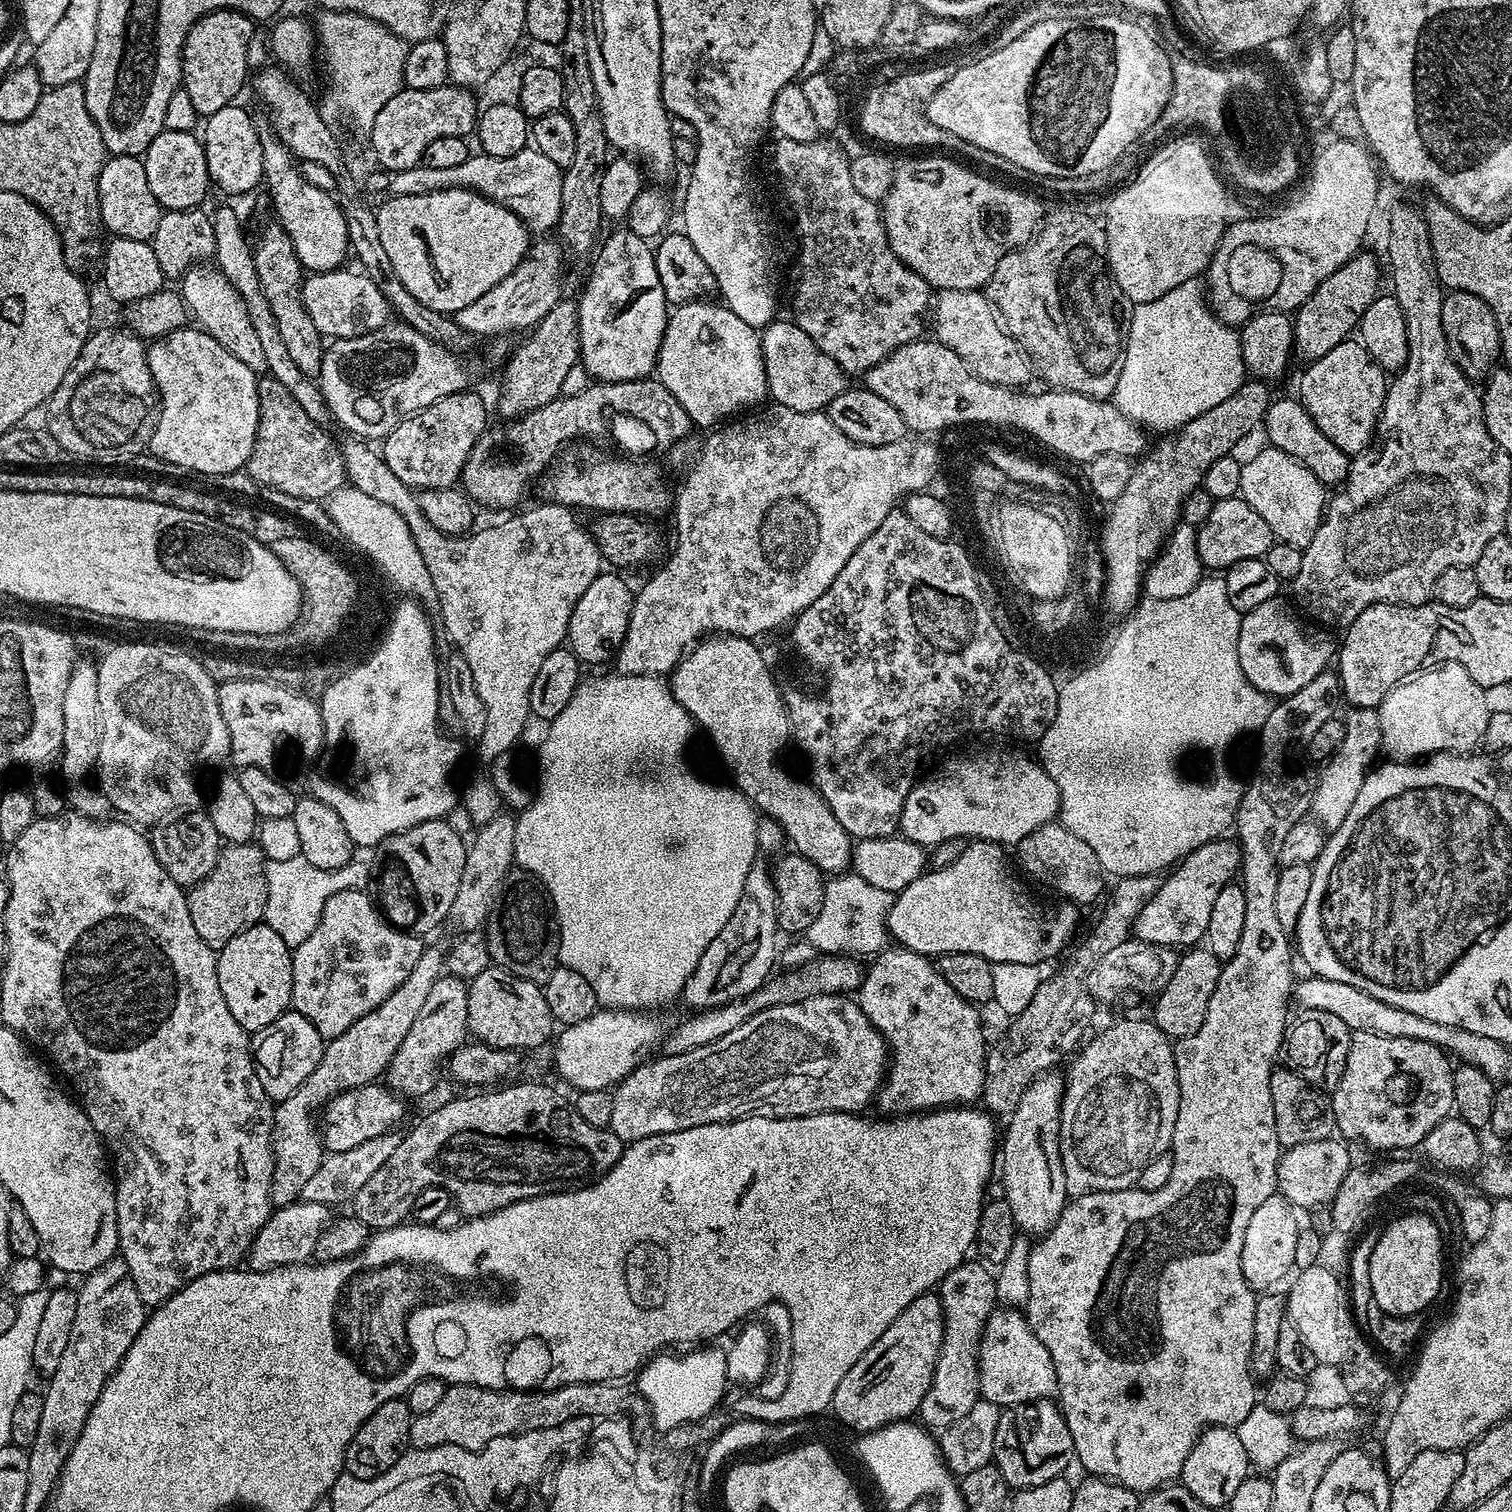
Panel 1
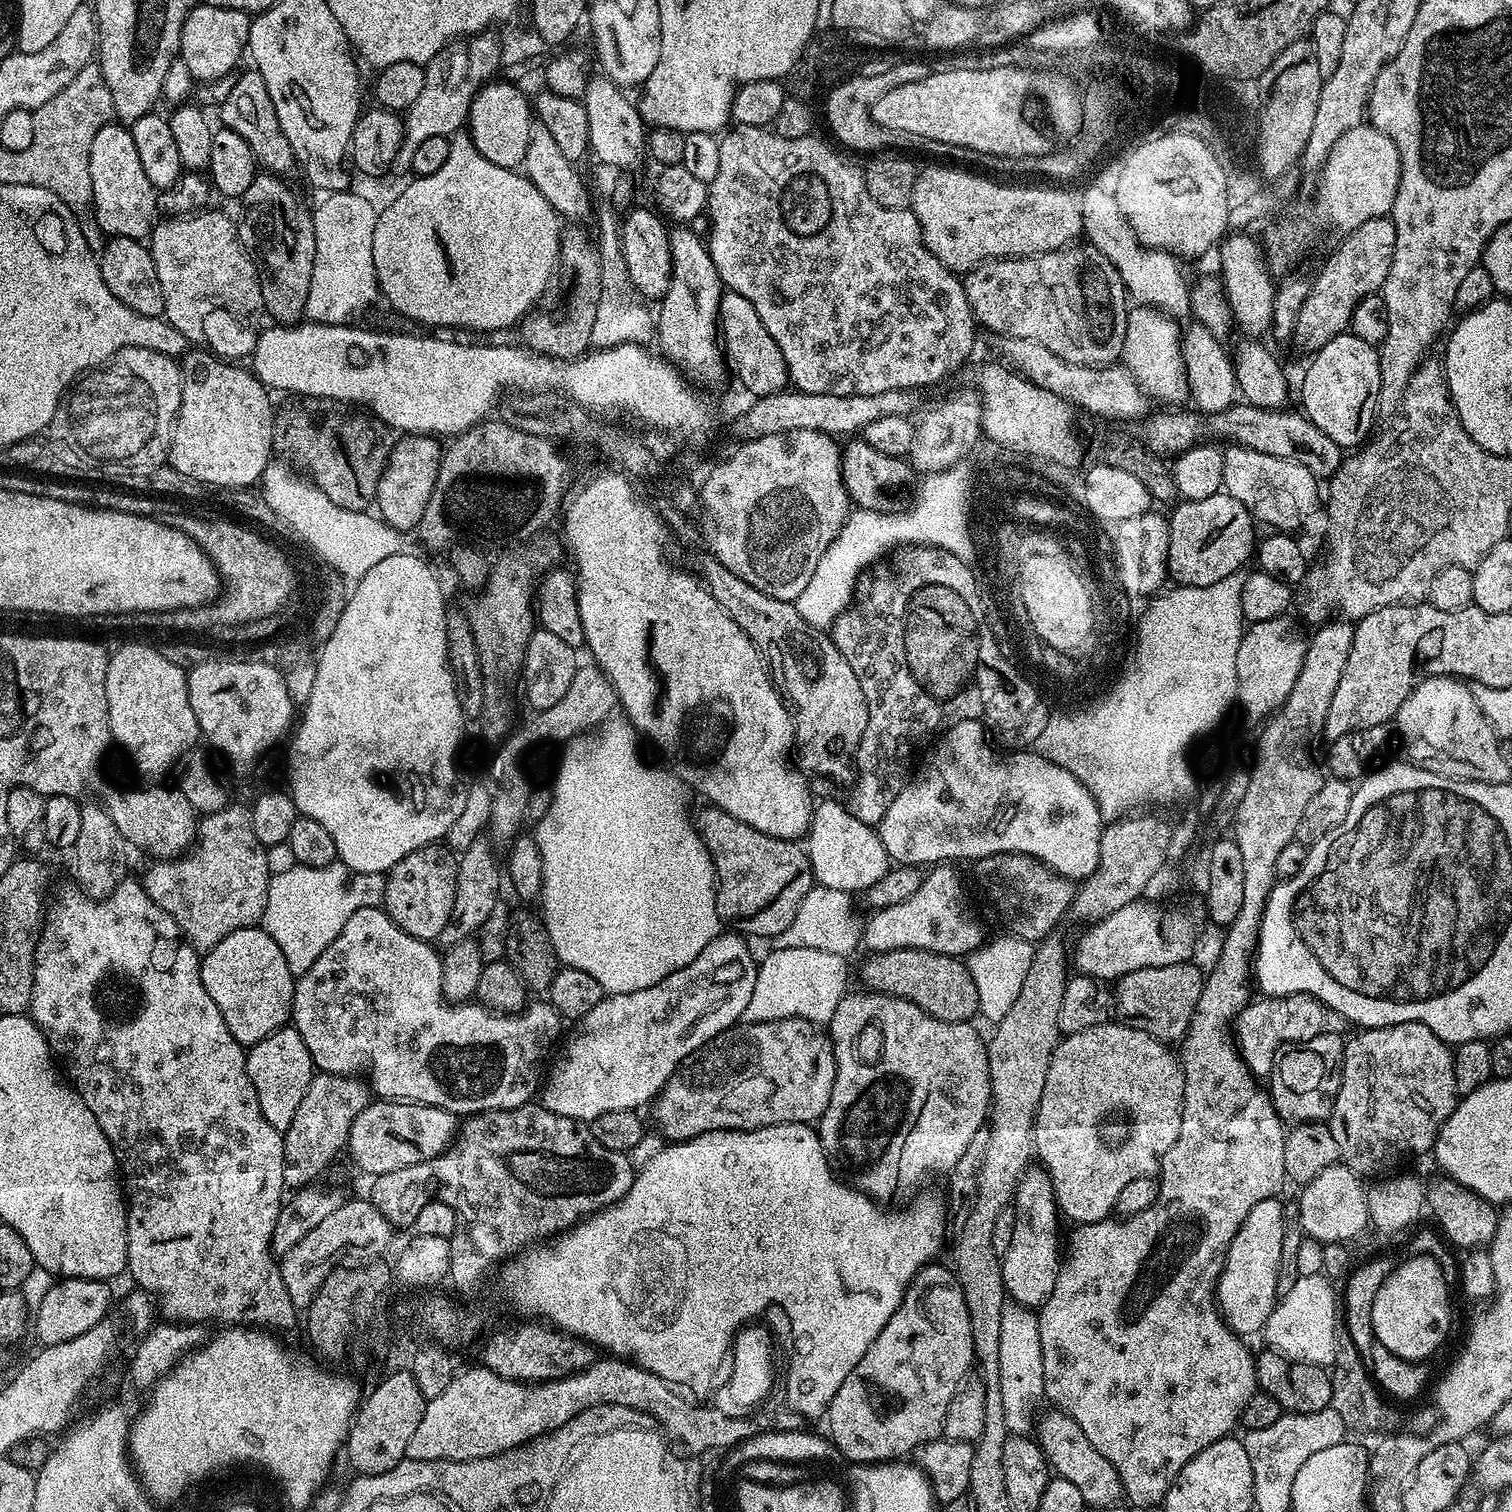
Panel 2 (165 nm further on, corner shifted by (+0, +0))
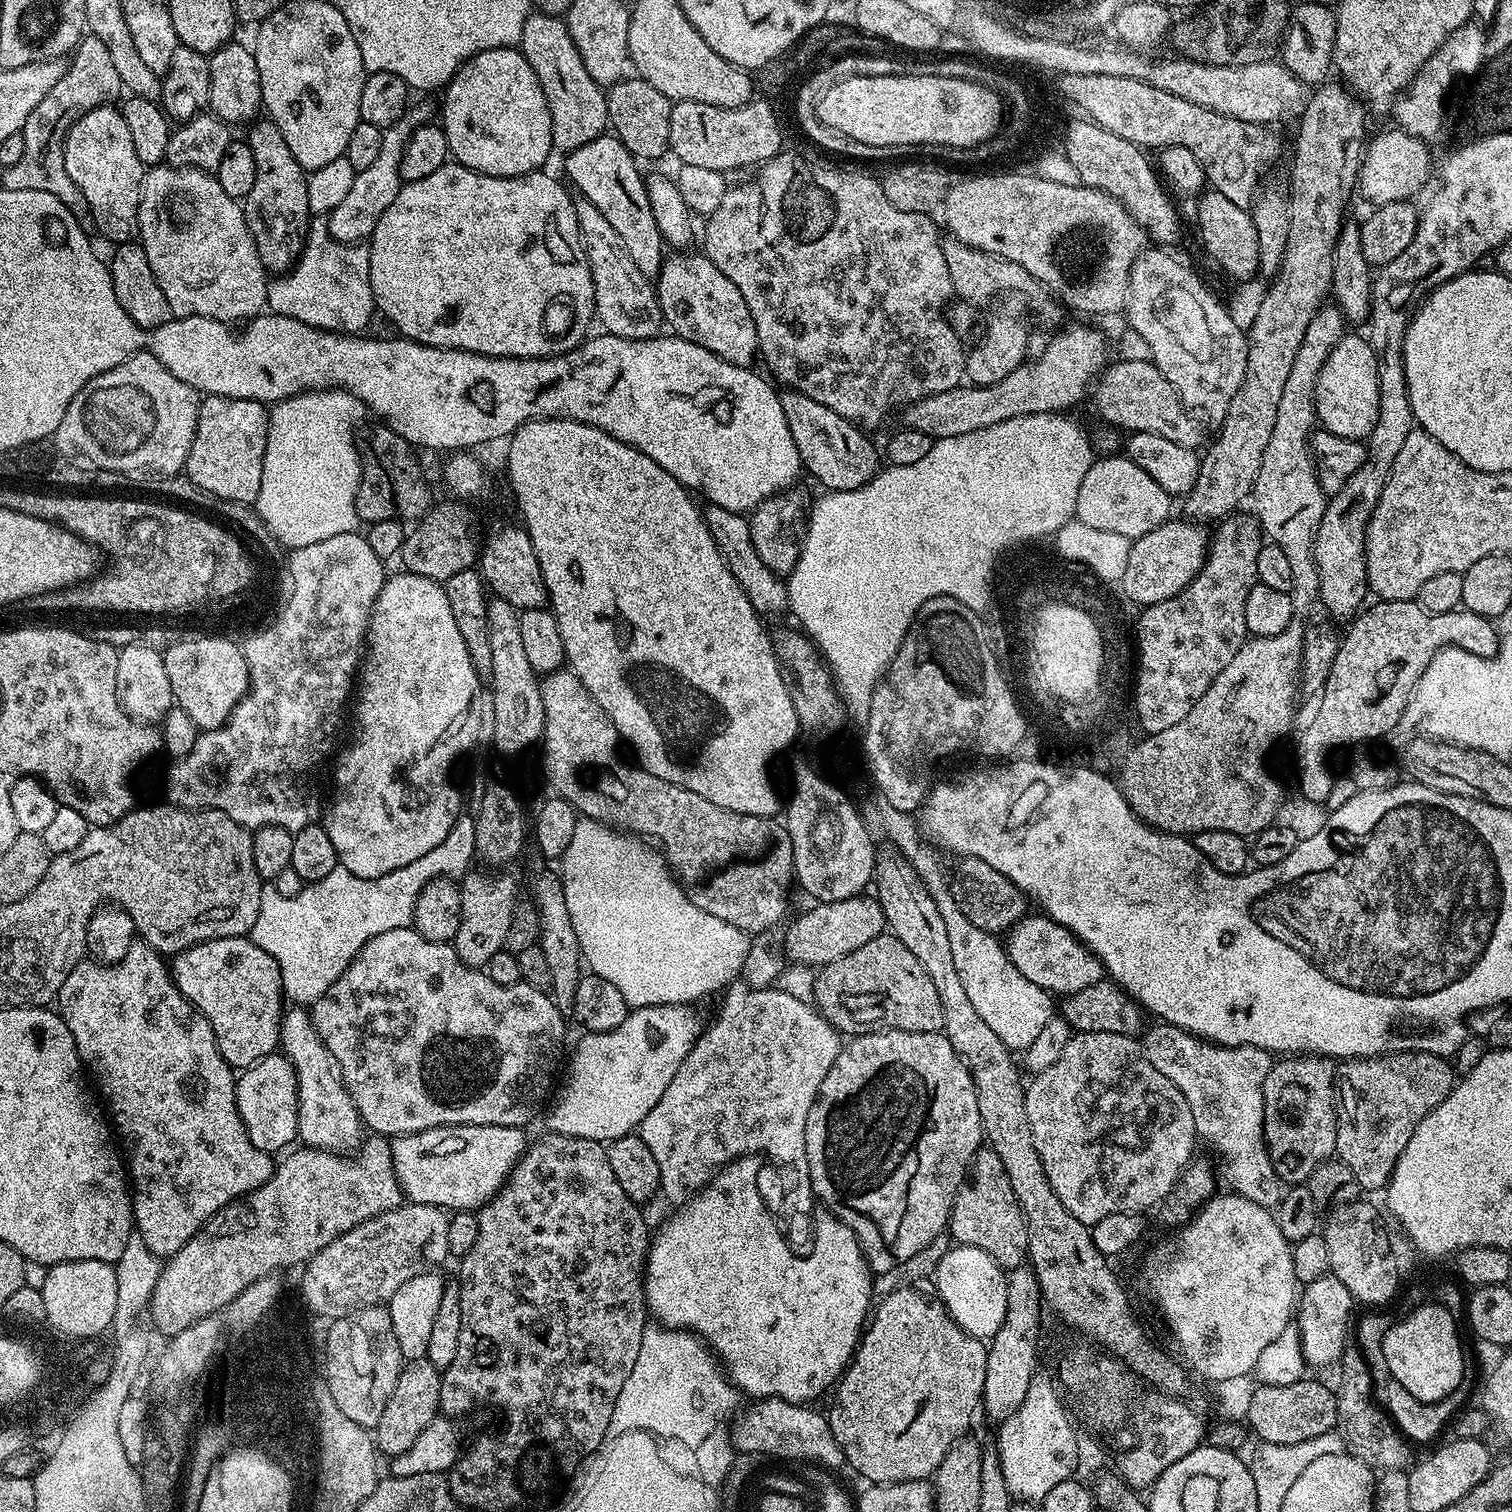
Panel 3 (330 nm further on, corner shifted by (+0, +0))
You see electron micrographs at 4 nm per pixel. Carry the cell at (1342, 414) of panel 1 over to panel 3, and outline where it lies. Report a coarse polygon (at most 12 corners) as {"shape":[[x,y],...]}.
{"shape":[[1363,335],[1330,350],[1319,427],[1364,440],[1378,422],[1378,362]]}

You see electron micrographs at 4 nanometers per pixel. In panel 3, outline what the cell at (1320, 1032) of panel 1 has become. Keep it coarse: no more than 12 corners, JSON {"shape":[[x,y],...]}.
{"shape":[[1292,1054],[1264,1083],[1264,1142],[1285,1185],[1336,1150],[1327,1056]]}

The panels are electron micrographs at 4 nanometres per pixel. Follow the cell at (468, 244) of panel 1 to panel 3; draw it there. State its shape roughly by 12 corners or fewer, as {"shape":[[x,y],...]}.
{"shape":[[449,162],[367,245],[403,339],[529,360],[596,315],[577,201]]}

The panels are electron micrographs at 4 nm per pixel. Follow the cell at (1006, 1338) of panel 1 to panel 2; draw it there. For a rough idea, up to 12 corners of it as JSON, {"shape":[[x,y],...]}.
{"shape":[[1048,1410],[1034,1436],[1056,1476],[1085,1505],[1124,1496],[1118,1470],[1082,1426]]}

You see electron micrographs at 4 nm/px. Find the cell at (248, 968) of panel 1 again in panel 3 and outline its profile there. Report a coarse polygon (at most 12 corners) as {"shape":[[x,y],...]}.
{"shape":[[255,939],[171,957],[234,1070],[277,1051],[282,974]]}

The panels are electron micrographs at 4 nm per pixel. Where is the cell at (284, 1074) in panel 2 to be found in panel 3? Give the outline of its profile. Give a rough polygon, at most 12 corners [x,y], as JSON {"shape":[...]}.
{"shape":[[273,1054],[236,1076],[250,1142],[283,1153],[298,1136],[296,1071]]}

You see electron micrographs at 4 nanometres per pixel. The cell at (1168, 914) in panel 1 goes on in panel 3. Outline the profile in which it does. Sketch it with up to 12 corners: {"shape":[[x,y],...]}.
{"shape":[[1024,915],[1006,933],[1010,962],[1056,998],[1105,979],[1066,926]]}

